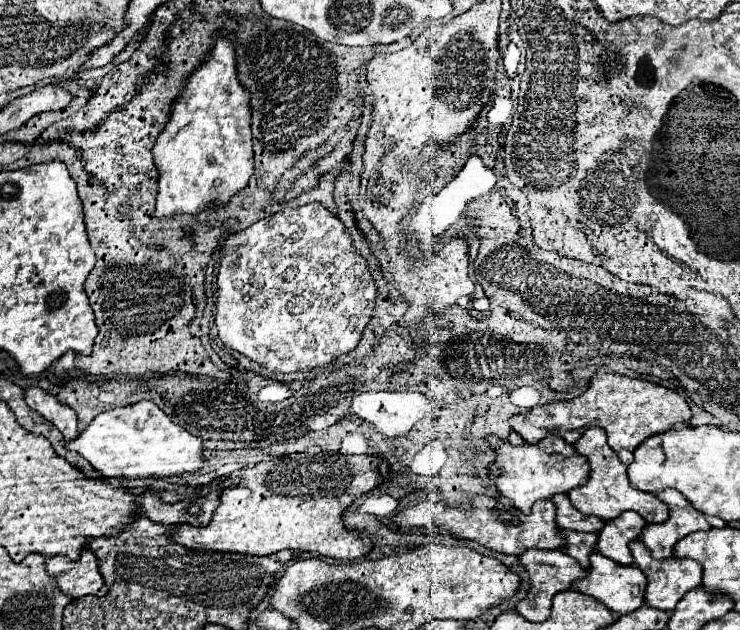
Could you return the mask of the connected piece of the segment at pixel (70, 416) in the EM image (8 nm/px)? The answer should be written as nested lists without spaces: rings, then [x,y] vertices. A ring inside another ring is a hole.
[[[26,388],[24,390],[26,402],[32,410],[36,410],[38,414],[42,414],[48,422],[52,422],[64,436],[66,442],[74,440],[80,432],[78,432],[78,418],[76,412],[70,406],[60,404],[54,396],[46,394],[40,388]]]

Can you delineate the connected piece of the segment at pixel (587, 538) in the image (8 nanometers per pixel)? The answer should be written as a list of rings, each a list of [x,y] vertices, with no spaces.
[[[560,530],[560,534],[566,538],[566,544],[562,546],[562,550],[576,558],[580,562],[582,568],[588,568],[588,556],[594,552],[594,546],[598,542],[596,534],[584,534],[584,532],[572,532],[572,530]]]

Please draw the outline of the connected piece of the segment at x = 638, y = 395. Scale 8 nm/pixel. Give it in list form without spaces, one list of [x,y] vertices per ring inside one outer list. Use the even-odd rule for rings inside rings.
[[[596,372],[592,376],[588,388],[580,396],[576,396],[572,400],[548,402],[548,404],[532,408],[528,412],[516,414],[510,418],[510,426],[530,444],[546,438],[546,434],[556,434],[556,436],[564,438],[566,442],[574,444],[586,428],[602,426],[608,434],[608,444],[614,452],[620,452],[622,448],[634,452],[634,448],[642,440],[646,440],[652,434],[666,432],[674,424],[686,422],[690,418],[690,414],[692,414],[690,406],[674,390],[668,390],[660,384],[638,380],[638,378]]]

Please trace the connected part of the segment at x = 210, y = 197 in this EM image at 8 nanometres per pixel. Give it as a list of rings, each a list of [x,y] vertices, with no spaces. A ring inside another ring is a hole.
[[[214,36],[214,46],[208,50],[202,64],[190,72],[184,88],[174,98],[168,122],[152,148],[154,164],[158,170],[158,196],[156,196],[156,218],[176,218],[178,214],[198,216],[206,210],[216,210],[230,202],[234,194],[246,188],[254,174],[254,152],[252,152],[252,106],[250,90],[236,78],[236,42],[232,38]]]

